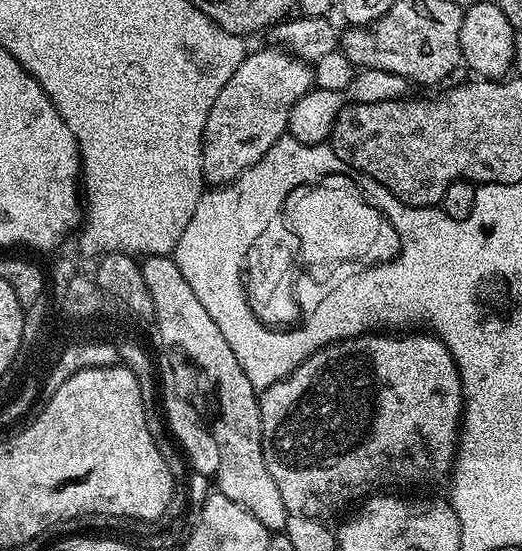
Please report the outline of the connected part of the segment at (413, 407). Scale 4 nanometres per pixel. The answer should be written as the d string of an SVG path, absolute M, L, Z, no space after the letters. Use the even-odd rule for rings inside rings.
M364 333L353 339L340 339L339 342L331 343L327 347L322 347L317 353L313 353L301 365L297 365L297 369L293 369L291 375L277 381L272 387L262 388L259 395L259 408L261 409L265 465L281 493L281 501L285 501L285 509L290 514L323 519L334 511L341 510L346 503L351 503L354 499L366 500L368 496L380 489L411 487L414 483L421 482L430 473L431 459L435 462L437 474L446 476L450 472L463 413L463 390L459 380L459 370L442 339L431 333L403 334L407 333Z

